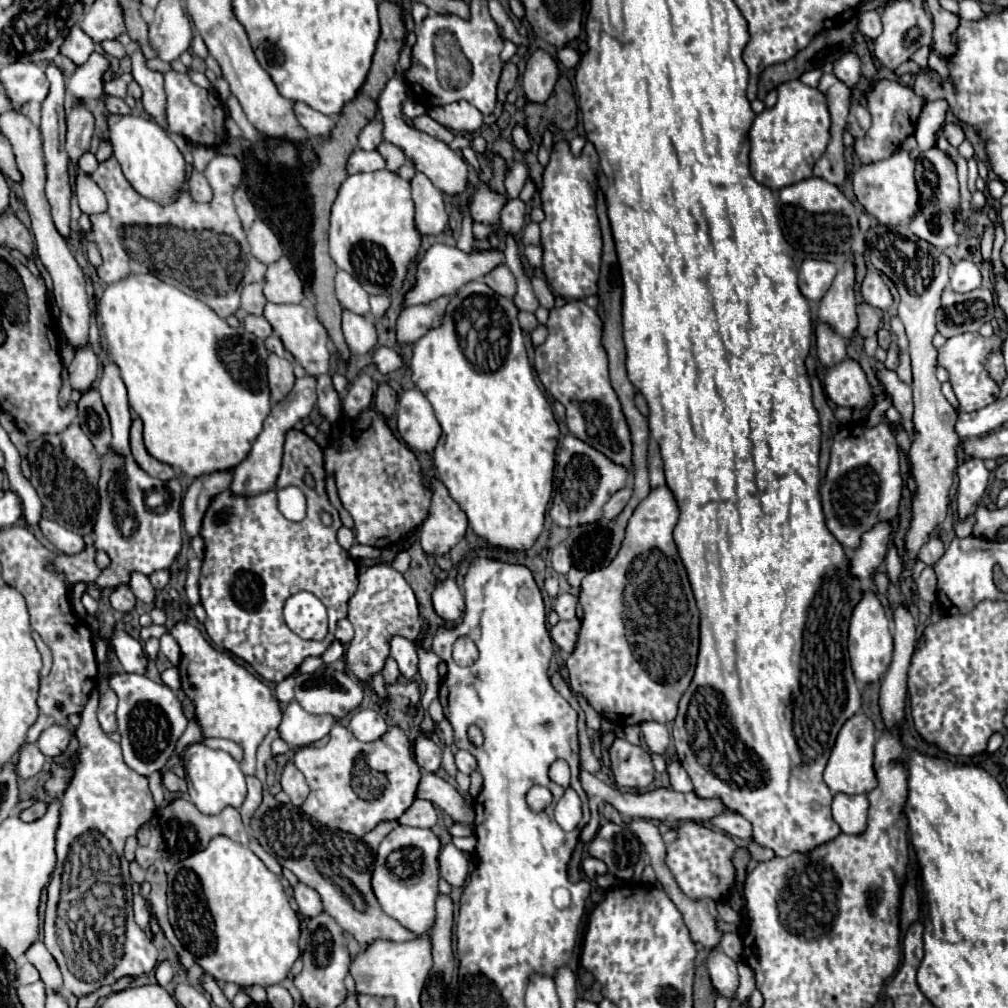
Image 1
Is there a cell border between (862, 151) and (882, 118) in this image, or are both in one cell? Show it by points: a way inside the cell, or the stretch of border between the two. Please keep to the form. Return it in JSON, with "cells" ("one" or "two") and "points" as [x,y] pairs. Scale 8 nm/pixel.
{"cells":"one","points":[[881,140]]}

